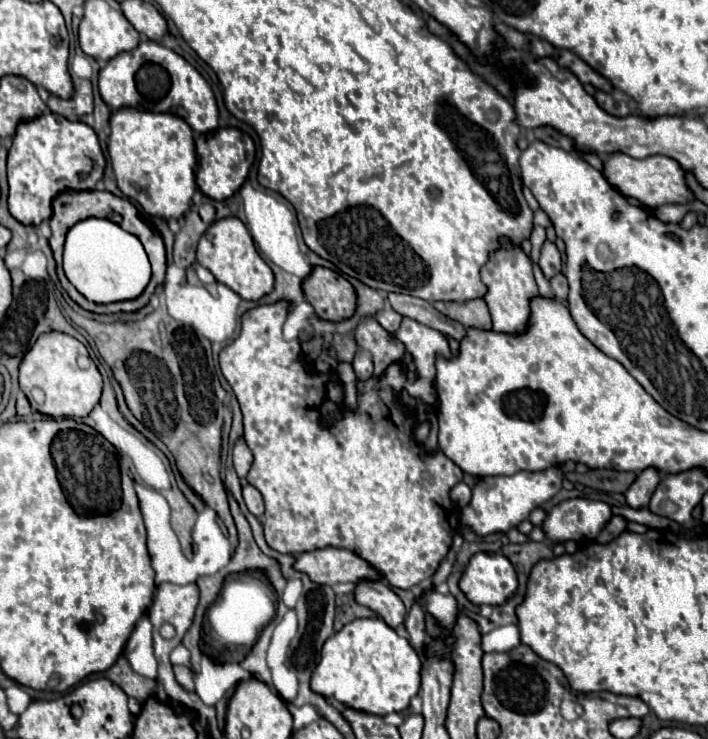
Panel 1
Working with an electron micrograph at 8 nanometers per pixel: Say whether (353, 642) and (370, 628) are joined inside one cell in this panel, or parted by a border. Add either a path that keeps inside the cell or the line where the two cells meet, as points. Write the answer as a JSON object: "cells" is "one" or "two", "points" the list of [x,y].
{"cells":"one","points":[[360,635]]}

